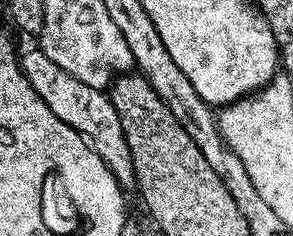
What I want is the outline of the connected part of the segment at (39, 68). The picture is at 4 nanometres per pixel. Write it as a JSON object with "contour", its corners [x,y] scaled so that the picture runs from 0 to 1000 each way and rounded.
{"contour":[[[109,199],[109,212],[82,233],[75,225],[65,263],[92,347],[171,470],[181,470],[212,521],[225,521],[287,581],[324,653],[362,691],[365,716],[403,758],[413,797],[454,797],[464,775],[454,678],[444,669],[444,631],[430,610],[379,407],[358,381],[304,369],[294,352],[276,352],[253,322],[229,314],[198,267],[174,263],[130,199]]]}

